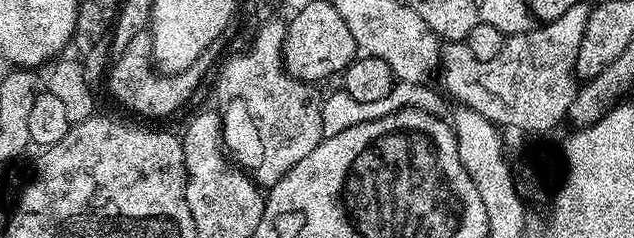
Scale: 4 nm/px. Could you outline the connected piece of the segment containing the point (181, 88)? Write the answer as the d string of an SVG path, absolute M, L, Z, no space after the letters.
M145 28L126 45L125 52L115 58L114 67L109 68L110 91L124 106L146 117L166 117L176 112L195 93L214 61L225 49L228 38L227 34L215 38L190 69L178 75L161 75L152 66L152 32Z

